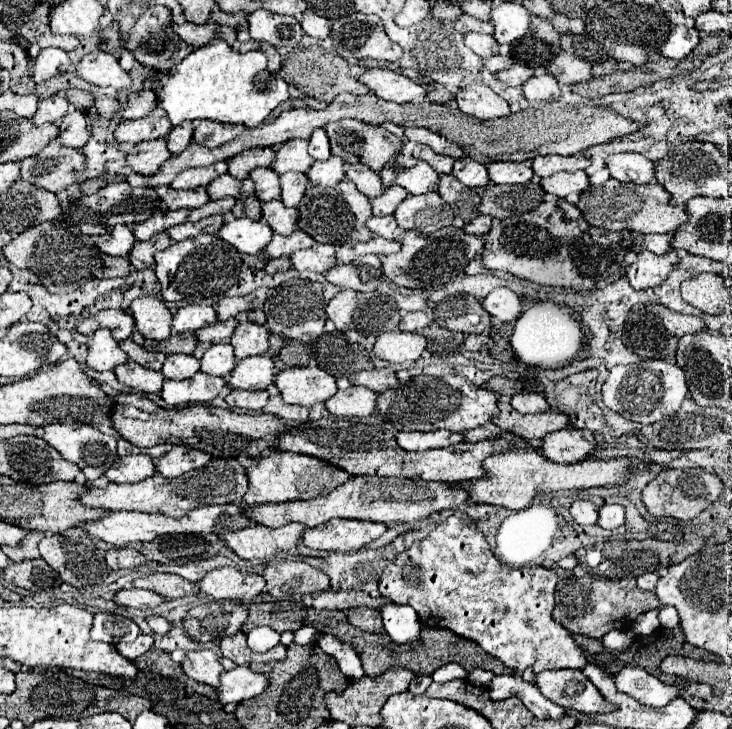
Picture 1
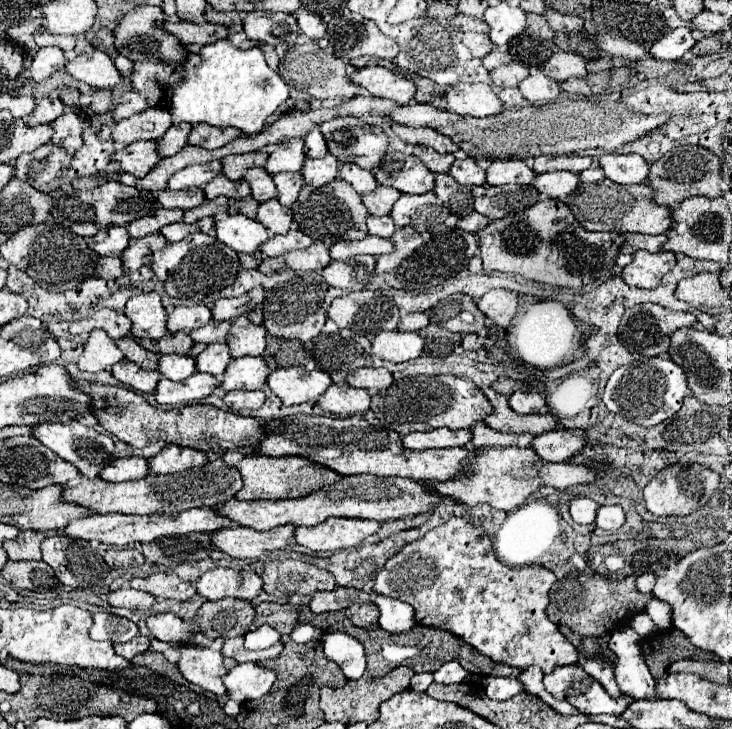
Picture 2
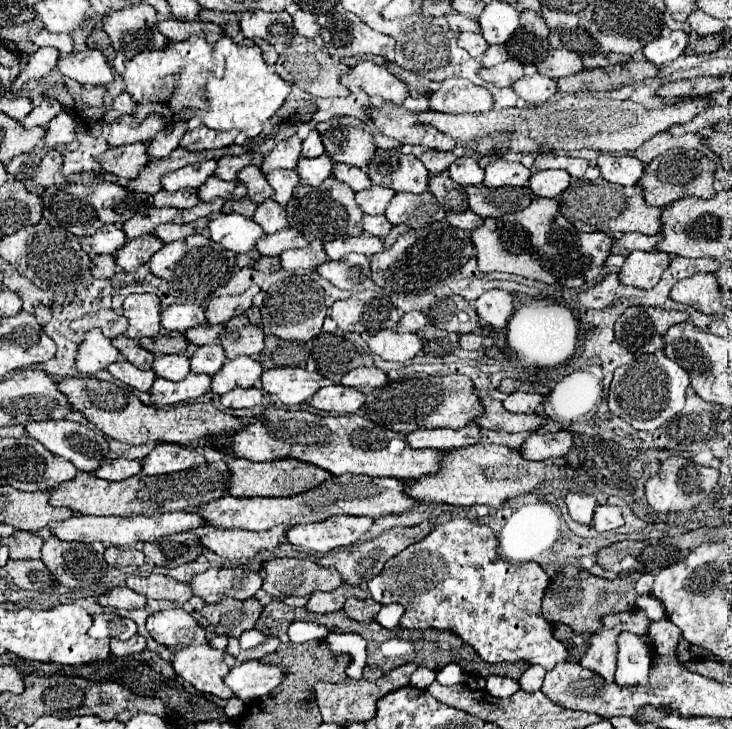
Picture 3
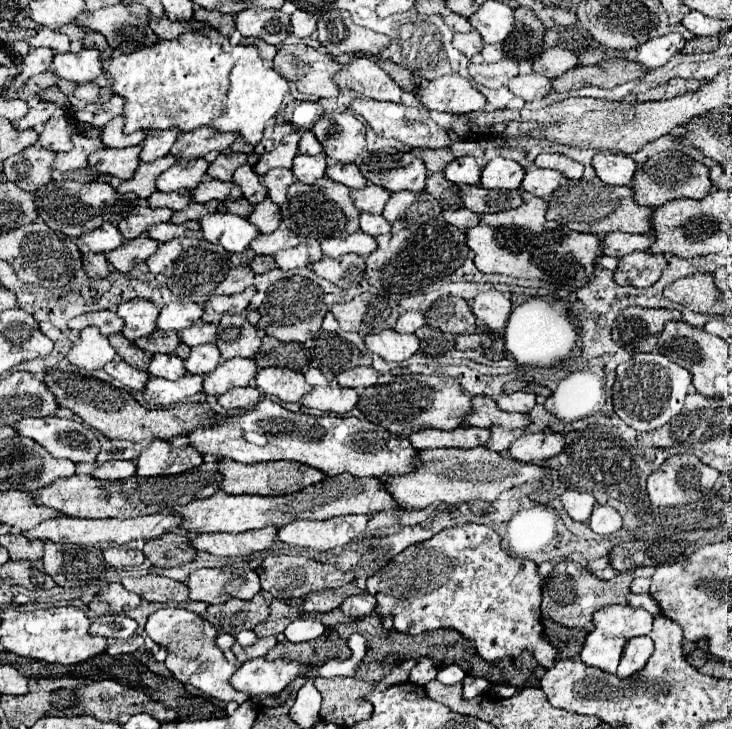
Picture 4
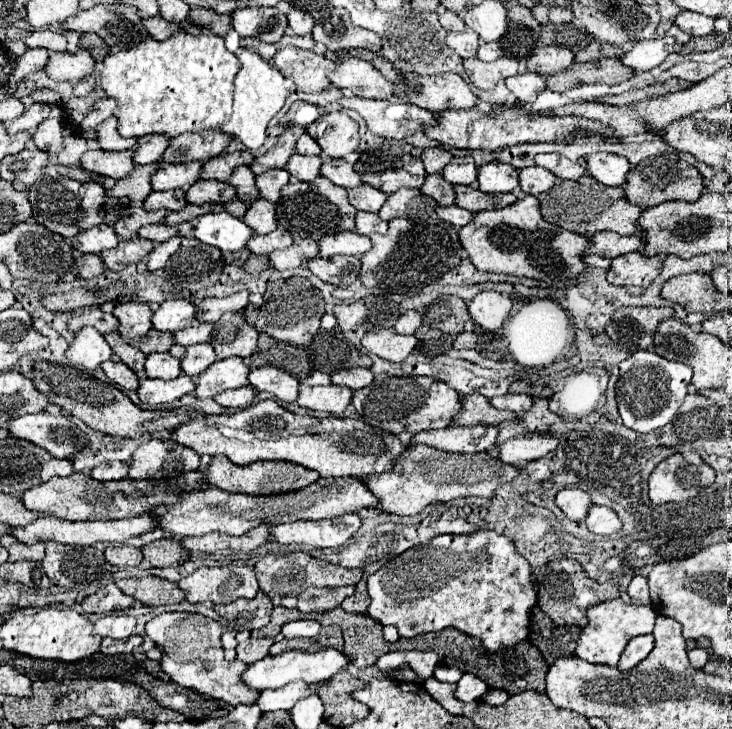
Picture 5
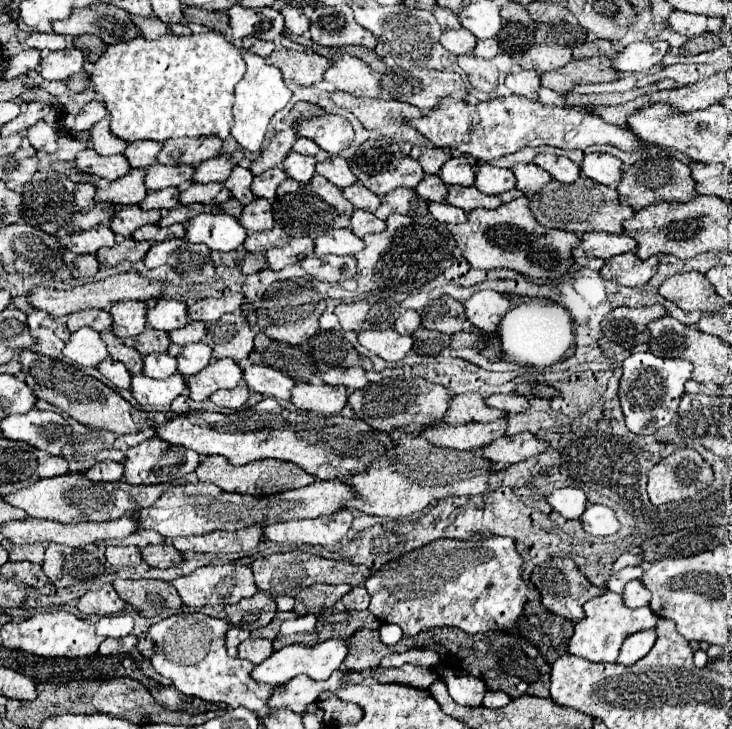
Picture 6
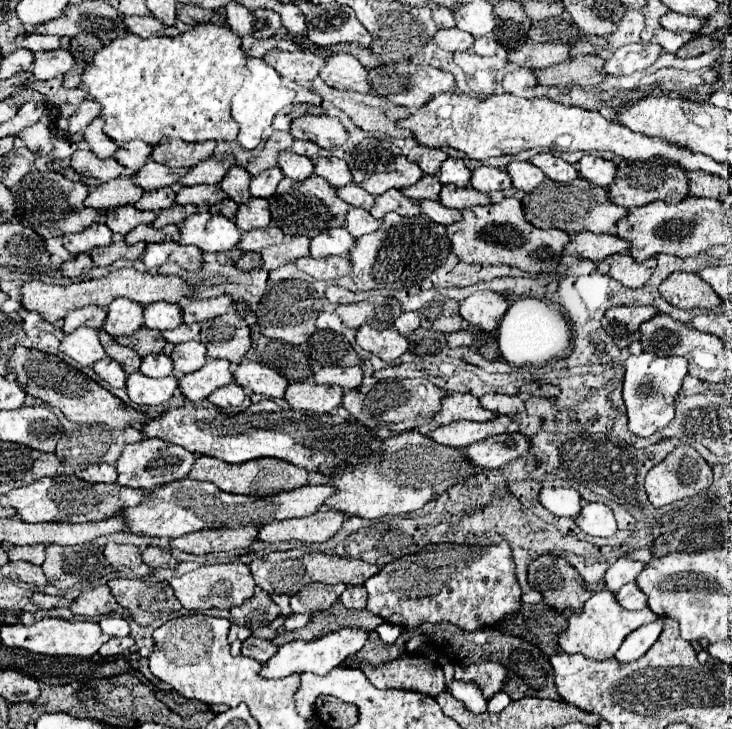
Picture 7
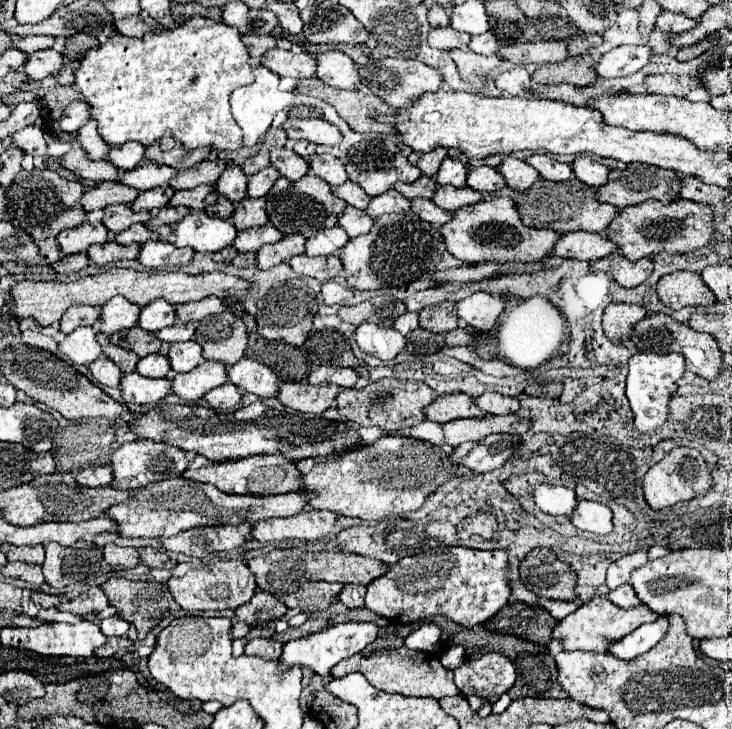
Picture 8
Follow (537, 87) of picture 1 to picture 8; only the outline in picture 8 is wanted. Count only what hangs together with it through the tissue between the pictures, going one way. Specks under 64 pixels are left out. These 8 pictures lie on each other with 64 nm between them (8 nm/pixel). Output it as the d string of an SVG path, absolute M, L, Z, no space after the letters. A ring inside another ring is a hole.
M514 66L500 72L494 78L494 84L508 96L530 96L530 72L524 66Z

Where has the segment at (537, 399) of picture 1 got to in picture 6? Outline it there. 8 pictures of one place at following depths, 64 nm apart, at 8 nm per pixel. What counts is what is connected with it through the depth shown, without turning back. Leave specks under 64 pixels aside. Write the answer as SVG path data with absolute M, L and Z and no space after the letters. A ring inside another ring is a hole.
M494 394L494 396L488 396L484 402L490 408L504 410L506 414L518 414L518 412L524 412L528 408L528 400L524 396L518 396L518 394Z

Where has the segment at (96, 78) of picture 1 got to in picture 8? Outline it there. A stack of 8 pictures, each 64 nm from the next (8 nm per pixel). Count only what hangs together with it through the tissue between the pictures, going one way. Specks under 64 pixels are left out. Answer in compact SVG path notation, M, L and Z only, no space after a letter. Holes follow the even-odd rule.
M40 50L26 58L24 74L32 80L42 80L46 76L54 76L62 66L62 54L54 50Z

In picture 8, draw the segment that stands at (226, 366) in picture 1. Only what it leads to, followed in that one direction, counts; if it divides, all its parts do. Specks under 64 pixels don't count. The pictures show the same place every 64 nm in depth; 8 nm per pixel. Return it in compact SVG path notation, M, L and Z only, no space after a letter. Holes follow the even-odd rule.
M174 342L170 346L168 352L168 360L174 372L188 372L192 368L196 368L204 358L200 352L200 344L198 342Z

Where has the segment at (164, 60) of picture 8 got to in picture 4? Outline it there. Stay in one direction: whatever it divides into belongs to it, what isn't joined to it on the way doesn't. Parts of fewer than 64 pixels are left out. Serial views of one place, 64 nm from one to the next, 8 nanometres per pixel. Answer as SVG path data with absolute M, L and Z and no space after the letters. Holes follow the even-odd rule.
M186 32L178 40L160 40L154 46L138 48L132 54L120 54L116 58L110 58L110 62L106 64L112 94L124 98L124 134L168 128L176 128L178 132L190 132L200 126L210 126L212 120L220 116L226 108L230 70L232 58L222 52L222 46L216 44L212 38L196 32Z

